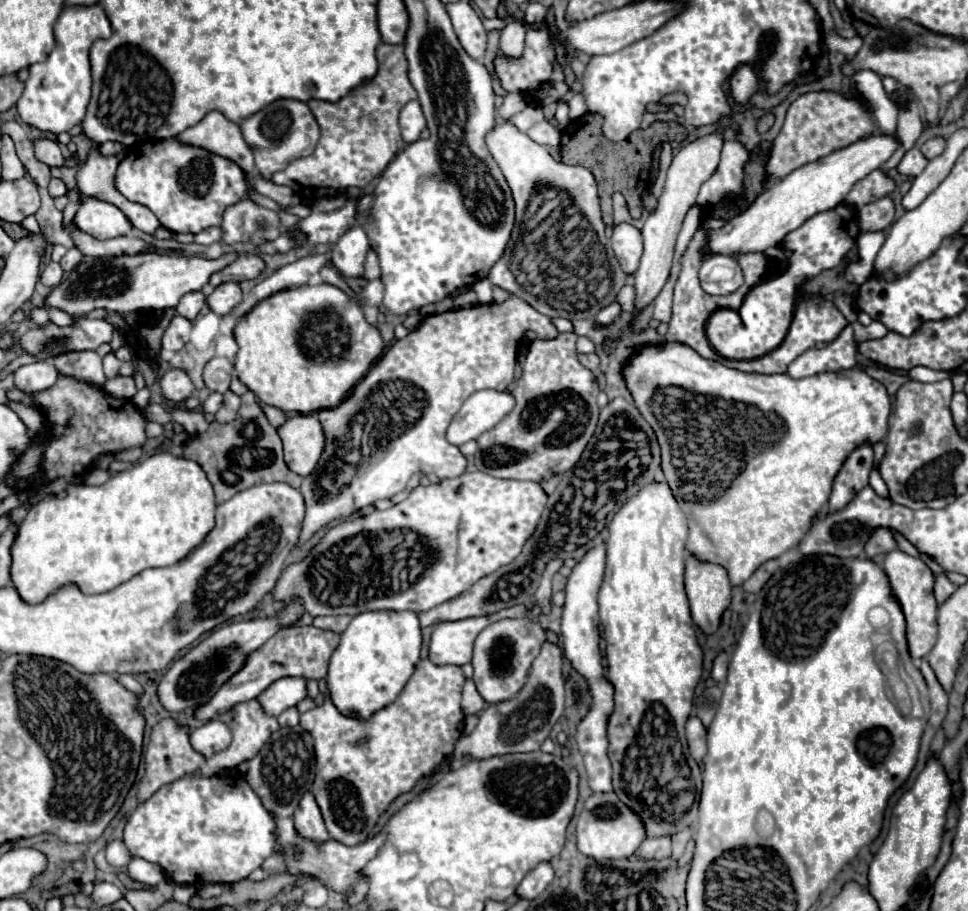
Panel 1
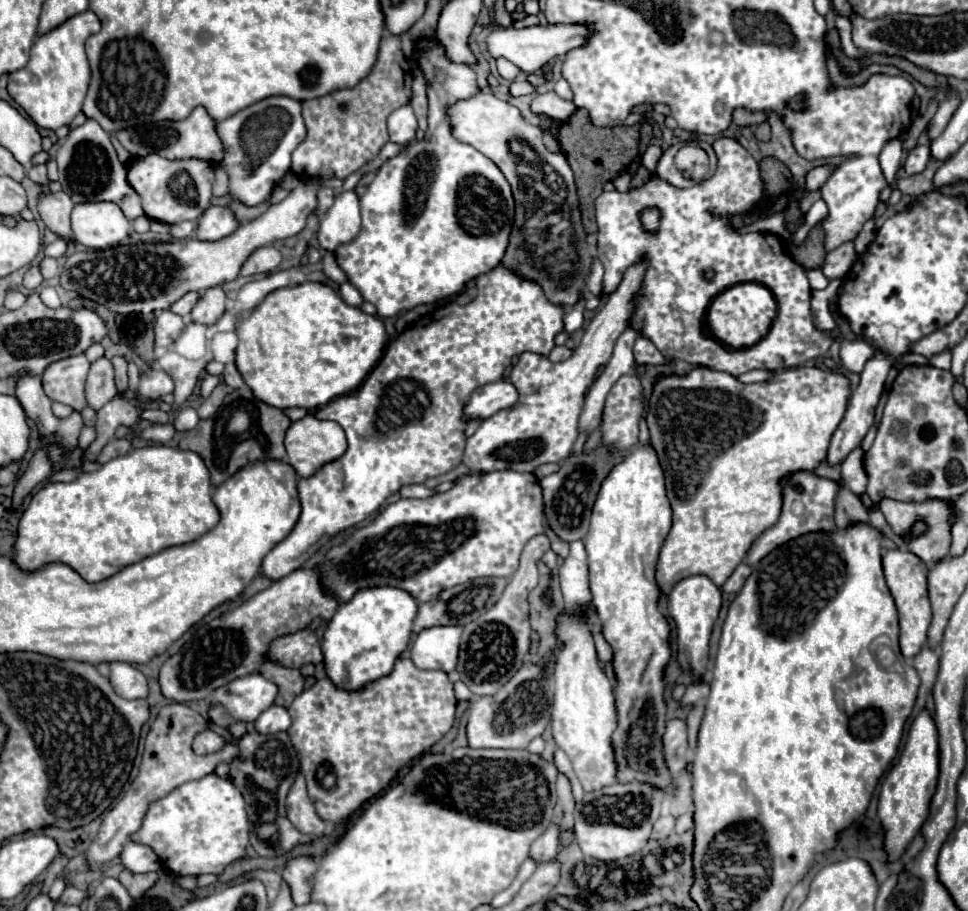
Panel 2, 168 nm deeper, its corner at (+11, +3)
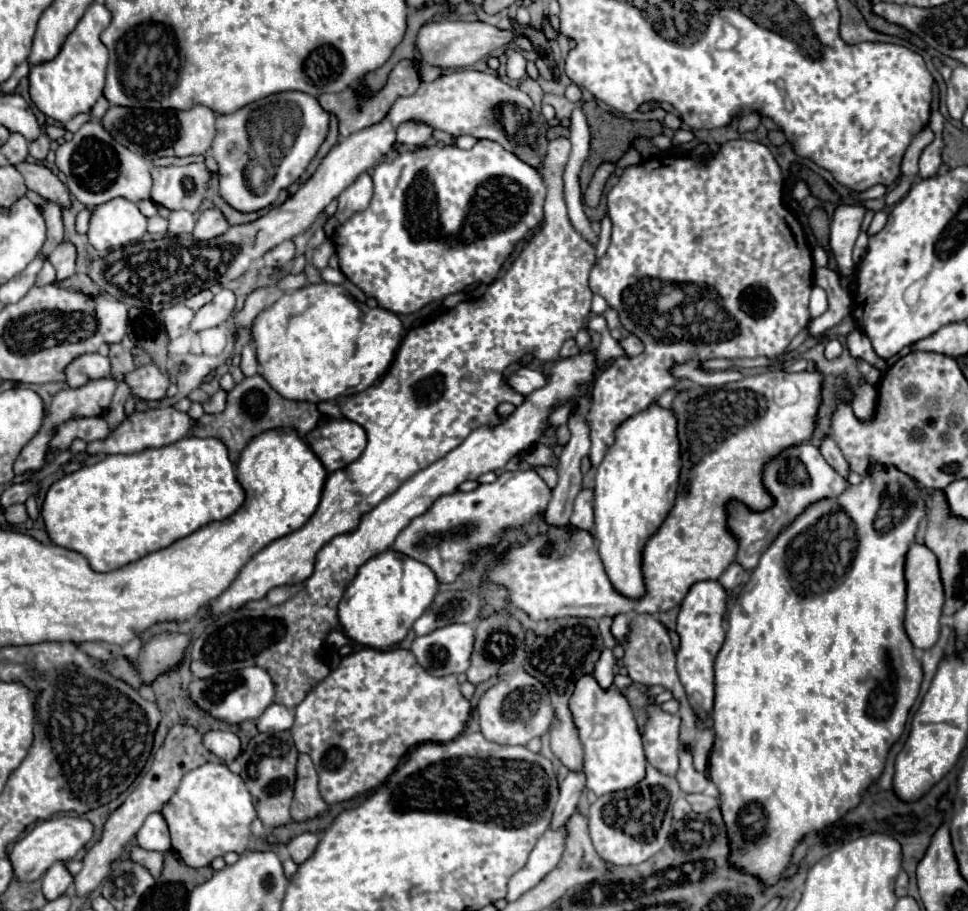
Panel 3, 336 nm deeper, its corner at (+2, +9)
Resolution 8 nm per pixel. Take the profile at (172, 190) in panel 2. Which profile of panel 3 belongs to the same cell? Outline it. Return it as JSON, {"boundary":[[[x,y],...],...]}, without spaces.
{"boundary":[[[205,163],[151,167],[151,199],[167,209],[197,211],[211,183],[211,171]]]}

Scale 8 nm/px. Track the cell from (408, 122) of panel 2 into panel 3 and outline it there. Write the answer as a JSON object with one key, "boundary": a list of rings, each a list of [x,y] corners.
{"boundary":[[[403,123],[397,129],[397,143],[403,147],[423,147],[431,141],[433,129],[425,123]]]}

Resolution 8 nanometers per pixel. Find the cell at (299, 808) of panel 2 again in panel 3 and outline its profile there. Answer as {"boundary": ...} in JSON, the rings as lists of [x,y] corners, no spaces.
{"boundary":[[[299,755],[297,761],[297,783],[295,783],[295,797],[291,803],[291,817],[295,821],[305,821],[317,817],[327,811],[327,803],[321,799],[317,789],[317,771],[309,755]]]}

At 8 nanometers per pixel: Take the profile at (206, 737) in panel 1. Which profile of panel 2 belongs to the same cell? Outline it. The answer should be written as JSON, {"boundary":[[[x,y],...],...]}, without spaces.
{"boundary":[[[204,729],[202,733],[198,733],[198,735],[194,737],[192,749],[194,749],[194,753],[198,753],[198,755],[206,755],[206,753],[214,753],[216,749],[220,749],[220,745],[224,745],[224,739],[222,739],[216,731]]]}

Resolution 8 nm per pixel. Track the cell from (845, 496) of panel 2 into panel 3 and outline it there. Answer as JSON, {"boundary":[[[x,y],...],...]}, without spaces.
{"boundary":[[[825,437],[825,439],[821,441],[819,451],[821,451],[821,455],[825,457],[825,461],[827,461],[837,473],[841,473],[843,477],[849,475],[849,465],[845,463],[845,457],[841,455],[841,449],[837,447],[837,443],[835,443],[831,437]]]}

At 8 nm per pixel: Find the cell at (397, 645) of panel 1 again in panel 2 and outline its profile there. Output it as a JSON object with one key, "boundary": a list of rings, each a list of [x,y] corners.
{"boundary":[[[362,589],[360,593],[356,593],[356,597],[352,597],[352,601],[340,605],[334,617],[328,621],[328,629],[322,639],[326,677],[340,689],[348,685],[348,691],[360,691],[368,683],[390,675],[398,655],[408,647],[416,609],[418,609],[418,603],[402,589]]]}

